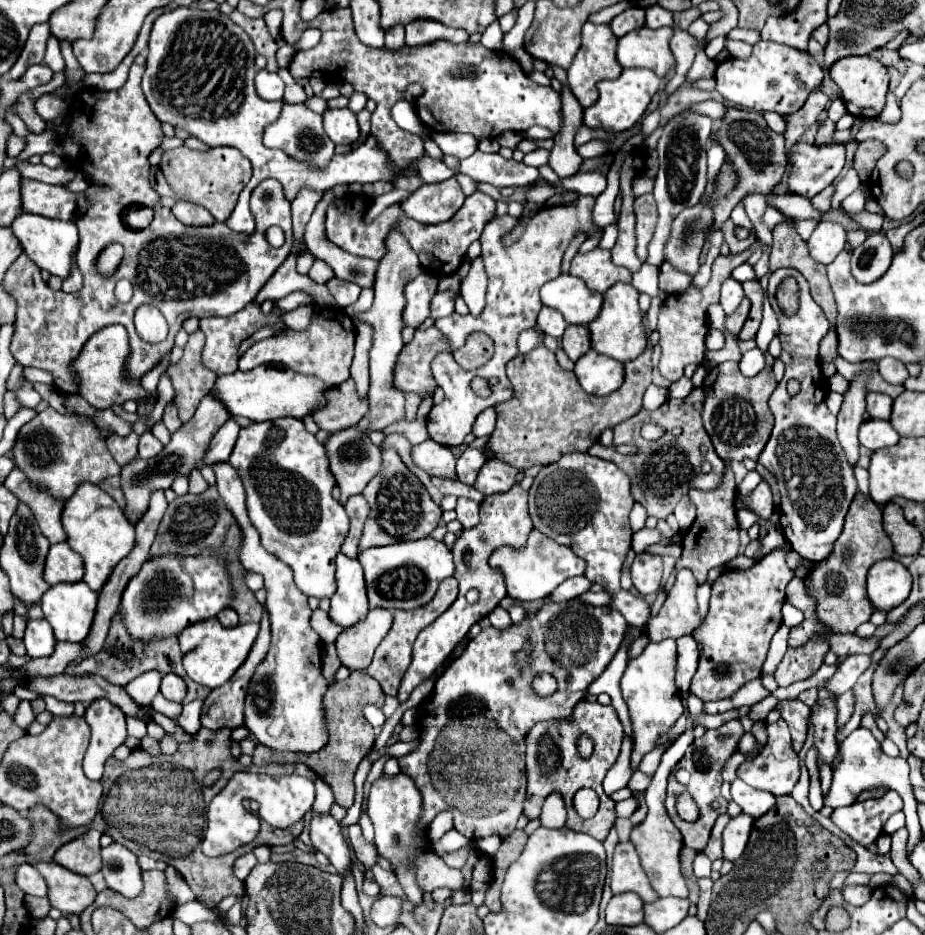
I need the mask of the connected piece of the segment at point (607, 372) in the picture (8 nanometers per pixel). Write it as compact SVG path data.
M590 349L576 361L574 373L586 393L608 395L624 381L624 365Z

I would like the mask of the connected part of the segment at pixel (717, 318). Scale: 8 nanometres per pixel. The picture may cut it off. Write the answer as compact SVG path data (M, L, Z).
M720 304L710 305L707 310L709 328L724 331L724 317L726 317L726 313L724 313Z

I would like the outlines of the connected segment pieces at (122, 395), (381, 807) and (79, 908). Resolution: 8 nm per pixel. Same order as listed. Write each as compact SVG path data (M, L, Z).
M110 325L104 327L102 331L98 331L92 339L86 341L84 349L80 351L80 355L76 357L76 361L72 361L72 375L78 381L78 393L94 407L98 409L106 409L112 403L122 405L128 399L140 401L142 397L146 397L144 389L140 387L140 383L136 381L128 381L124 377L124 361L128 355L130 347L128 347L128 333L124 325Z
M400 773L394 777L388 775L380 775L372 787L370 787L370 795L368 795L368 807L366 813L372 819L374 831L376 831L376 847L378 853L390 861L394 875L398 877L400 885L404 887L406 897L418 907L422 903L422 889L416 885L416 855L420 851L420 841L418 841L418 821L420 821L420 811L422 809L422 793L418 791L416 783Z
M34 861L32 863L40 875L44 875L48 885L48 899L52 907L60 909L64 915L80 915L96 897L96 891L88 877L72 873L56 861Z

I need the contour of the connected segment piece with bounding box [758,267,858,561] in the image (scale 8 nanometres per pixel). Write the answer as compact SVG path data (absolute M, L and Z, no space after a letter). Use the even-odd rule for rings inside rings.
M784 267L774 271L768 281L767 296L772 309L778 313L778 337L782 343L780 361L784 361L786 371L768 401L776 421L772 435L758 457L758 463L762 463L778 481L782 495L780 525L790 547L806 561L822 561L830 555L832 545L842 531L844 515L858 493L852 465L848 465L844 449L840 449L840 441L836 437L836 415L832 415L824 403L828 389L820 371L818 343L828 333L830 323L822 307L812 299L804 275L796 269ZM788 275L800 285L800 309L794 317L784 317L774 301L776 287ZM792 377L800 381L800 391L796 395L788 395L786 391L786 381Z

